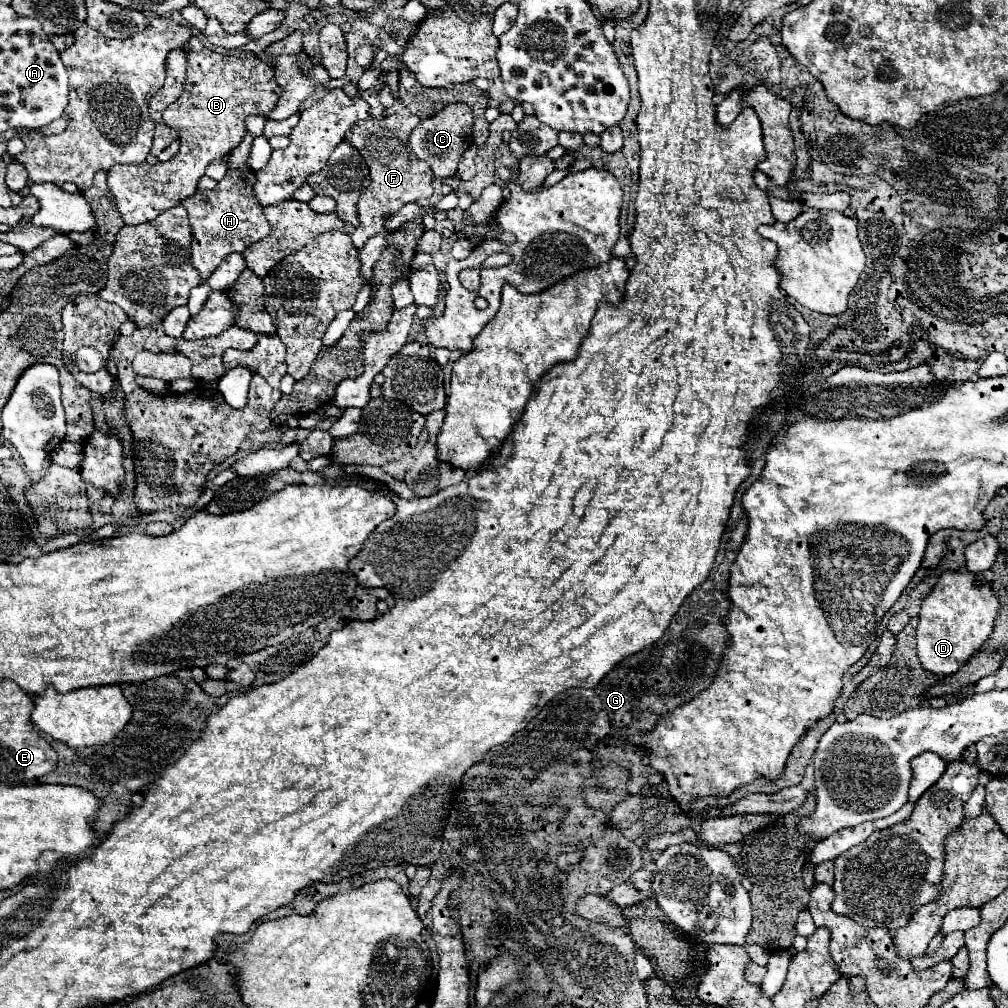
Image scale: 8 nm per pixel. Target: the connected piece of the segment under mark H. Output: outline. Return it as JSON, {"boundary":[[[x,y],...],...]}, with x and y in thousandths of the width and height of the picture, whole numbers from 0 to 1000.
{"boundary":[[[248,132],[242,134],[238,146],[228,152],[228,164],[222,178],[210,189],[194,189],[194,193],[183,197],[183,205],[188,215],[190,227],[190,263],[198,271],[200,279],[214,269],[214,265],[232,249],[240,251],[250,241],[266,235],[268,221],[262,217],[260,203],[252,193],[254,172],[246,166],[246,156],[250,148],[252,136]]]}

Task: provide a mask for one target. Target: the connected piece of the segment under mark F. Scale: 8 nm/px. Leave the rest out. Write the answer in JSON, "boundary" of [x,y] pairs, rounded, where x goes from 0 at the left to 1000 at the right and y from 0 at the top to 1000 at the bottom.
{"boundary":[[[395,98],[389,106],[381,110],[377,118],[363,118],[355,120],[343,134],[343,140],[349,142],[359,156],[365,162],[369,182],[363,188],[363,191],[355,199],[355,227],[349,233],[349,241],[353,247],[359,247],[361,241],[383,227],[383,221],[387,213],[393,213],[395,207],[407,199],[417,199],[425,197],[429,193],[429,168],[425,162],[417,160],[413,154],[407,150],[405,136],[409,128],[417,122],[413,114],[409,114]]]}

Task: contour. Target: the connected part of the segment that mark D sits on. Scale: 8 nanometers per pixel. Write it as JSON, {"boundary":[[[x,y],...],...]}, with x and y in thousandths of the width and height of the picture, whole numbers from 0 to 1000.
{"boundary":[[[962,566],[935,568],[913,602],[909,630],[913,658],[935,672],[948,668],[982,632],[990,604],[992,598],[976,572]]]}

